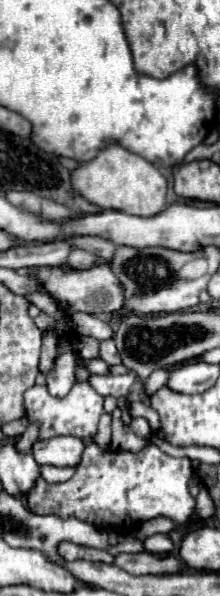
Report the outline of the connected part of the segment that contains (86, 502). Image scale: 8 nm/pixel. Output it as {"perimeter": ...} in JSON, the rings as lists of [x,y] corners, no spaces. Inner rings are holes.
{"perimeter":[[[88,444],[80,466],[68,482],[48,484],[38,478],[36,488],[28,492],[28,508],[36,514],[54,514],[60,518],[80,518],[98,528],[122,530],[122,526],[134,526],[158,516],[170,518],[176,528],[190,524],[202,524],[194,520],[196,498],[189,491],[189,480],[193,468],[188,457],[174,457],[164,454],[156,444],[146,446],[138,454],[130,452],[108,452],[102,454],[96,444]]]}

